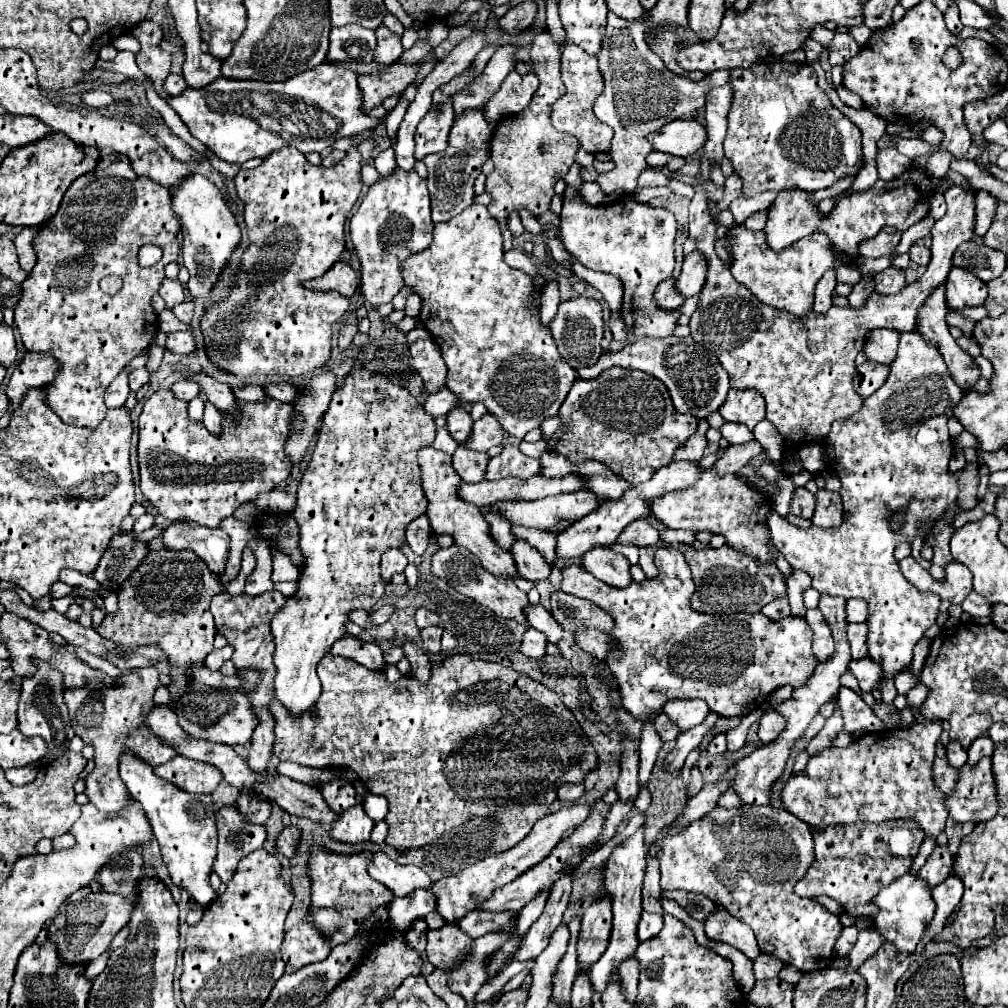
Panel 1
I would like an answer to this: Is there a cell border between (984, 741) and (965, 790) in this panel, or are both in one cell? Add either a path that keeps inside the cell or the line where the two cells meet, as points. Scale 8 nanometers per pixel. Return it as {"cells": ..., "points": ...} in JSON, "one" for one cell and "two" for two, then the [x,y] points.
{"cells":"two","points":[[967,763],[971,765],[971,767],[976,767],[978,765],[978,762],[980,762],[982,758],[991,757]]}

